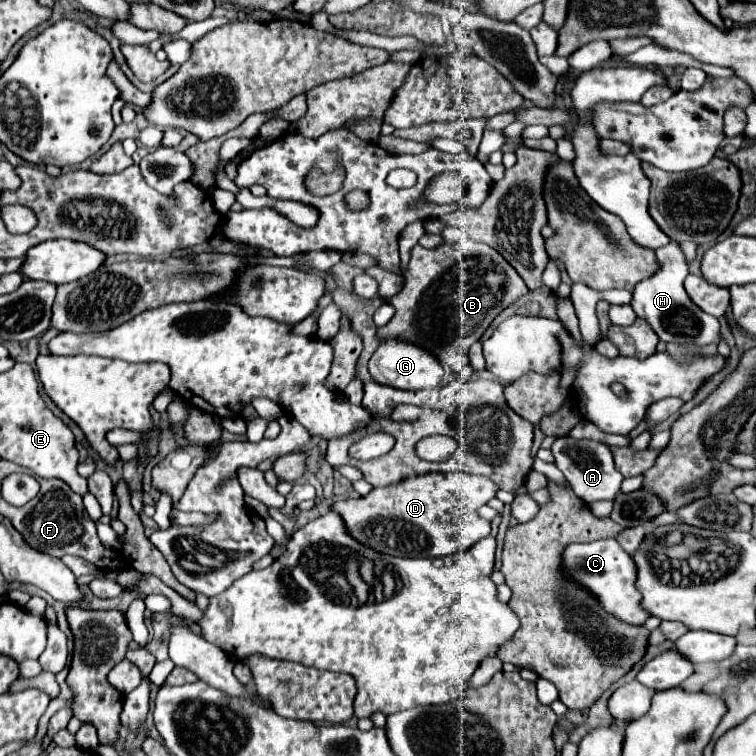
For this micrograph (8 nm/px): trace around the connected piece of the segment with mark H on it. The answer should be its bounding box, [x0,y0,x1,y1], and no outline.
[632,241,720,347]

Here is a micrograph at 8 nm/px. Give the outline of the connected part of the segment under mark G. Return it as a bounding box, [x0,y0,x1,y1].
[368,339,444,391]

